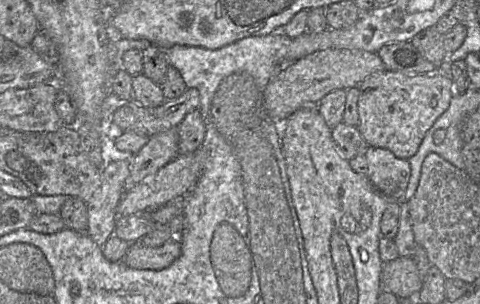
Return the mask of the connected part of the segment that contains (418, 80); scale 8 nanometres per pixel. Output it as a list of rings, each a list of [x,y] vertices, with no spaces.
[[[385,69],[365,78],[359,85],[358,130],[369,146],[386,148],[408,160],[418,150],[427,131],[446,111],[456,93],[451,77],[433,74],[405,74]]]

